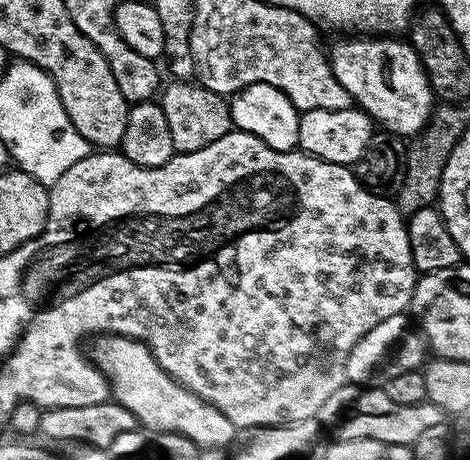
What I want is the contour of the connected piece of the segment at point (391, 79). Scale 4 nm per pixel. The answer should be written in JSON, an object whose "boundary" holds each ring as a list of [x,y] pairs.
{"boundary":[[[348,37],[352,39],[340,39],[330,47],[330,62],[334,77],[345,87],[353,97],[359,96],[359,91],[365,91],[368,96],[362,103],[363,110],[372,116],[377,124],[380,123],[385,132],[393,136],[409,135],[415,137],[424,130],[434,114],[434,102],[428,84],[428,74],[424,72],[420,64],[420,55],[411,42],[400,39],[376,39],[380,37],[364,37],[368,39],[356,39],[360,37]]]}

